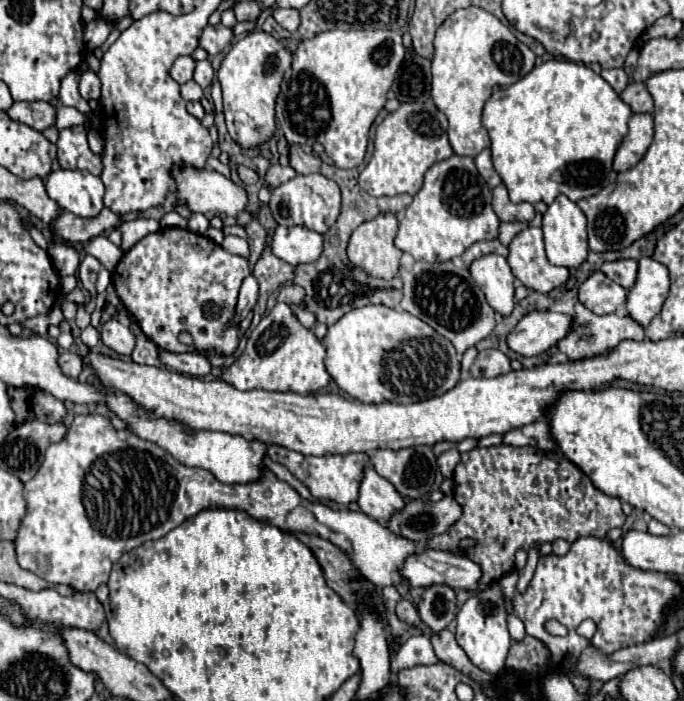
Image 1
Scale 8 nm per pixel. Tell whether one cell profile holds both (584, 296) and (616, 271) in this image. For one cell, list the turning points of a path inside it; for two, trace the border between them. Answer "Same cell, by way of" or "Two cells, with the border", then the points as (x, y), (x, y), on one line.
Two cells, with the border (600, 270), (608, 278), (610, 278), (612, 282), (620, 284), (620, 286), (622, 286), (622, 288), (625, 288), (627, 291)

